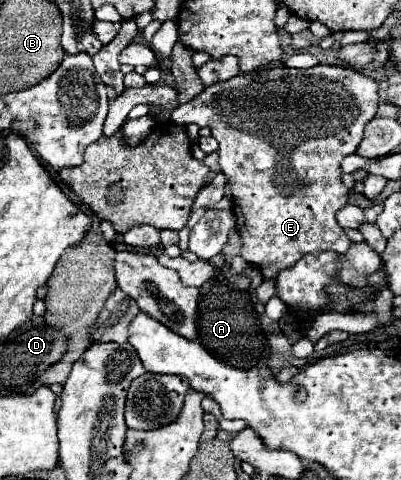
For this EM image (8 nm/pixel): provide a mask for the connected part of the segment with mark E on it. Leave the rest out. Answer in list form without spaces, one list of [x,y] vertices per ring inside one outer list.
[[[316,65],[310,69],[290,69],[290,67],[270,67],[270,69],[262,69],[262,71],[254,71],[254,73],[242,73],[238,77],[232,77],[228,81],[220,81],[216,85],[206,87],[198,97],[194,97],[192,101],[188,101],[186,105],[180,105],[176,111],[172,111],[170,119],[176,125],[190,125],[196,123],[198,127],[208,127],[212,131],[212,137],[220,143],[218,155],[220,155],[220,171],[226,175],[226,179],[230,181],[232,187],[232,203],[234,203],[234,215],[236,215],[236,227],[238,233],[242,237],[242,251],[240,255],[254,267],[262,269],[264,279],[276,279],[278,273],[282,269],[288,269],[290,265],[294,265],[298,259],[302,259],[306,253],[312,255],[320,255],[324,251],[334,251],[334,253],[346,253],[350,249],[350,239],[346,235],[346,231],[338,225],[336,221],[336,211],[340,211],[346,203],[348,203],[348,189],[342,185],[342,169],[340,163],[346,155],[356,153],[362,135],[364,135],[364,127],[368,125],[368,121],[372,121],[376,117],[378,111],[378,81],[356,73],[352,69],[344,69],[344,67],[330,67],[330,65]]]

